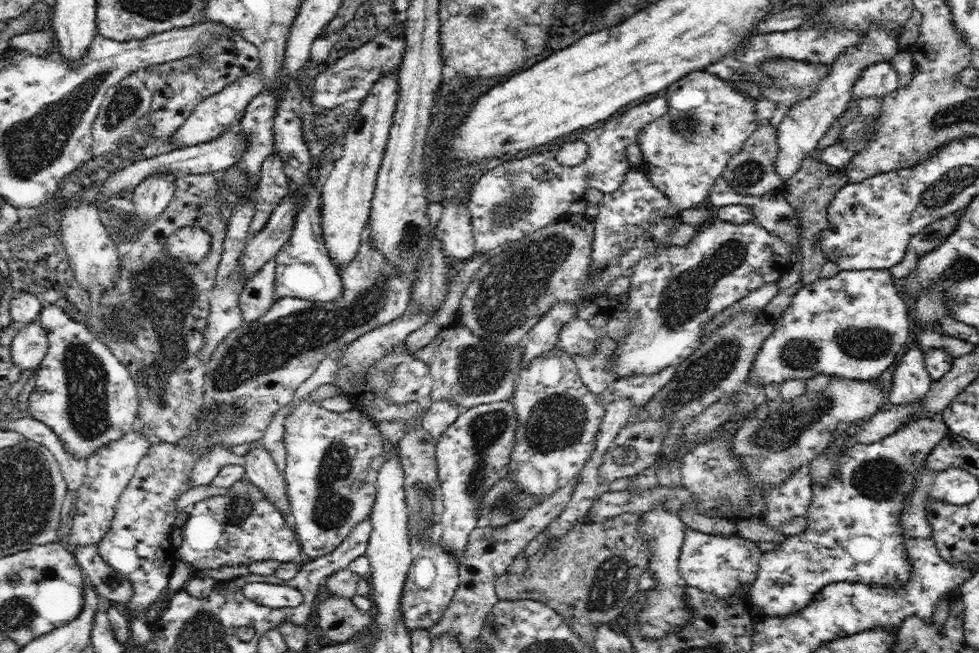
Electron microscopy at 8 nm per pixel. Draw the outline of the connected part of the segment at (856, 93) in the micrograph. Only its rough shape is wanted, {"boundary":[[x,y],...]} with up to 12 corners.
{"boundary":[[890,62],[870,64],[852,86],[850,106],[899,87]]}

